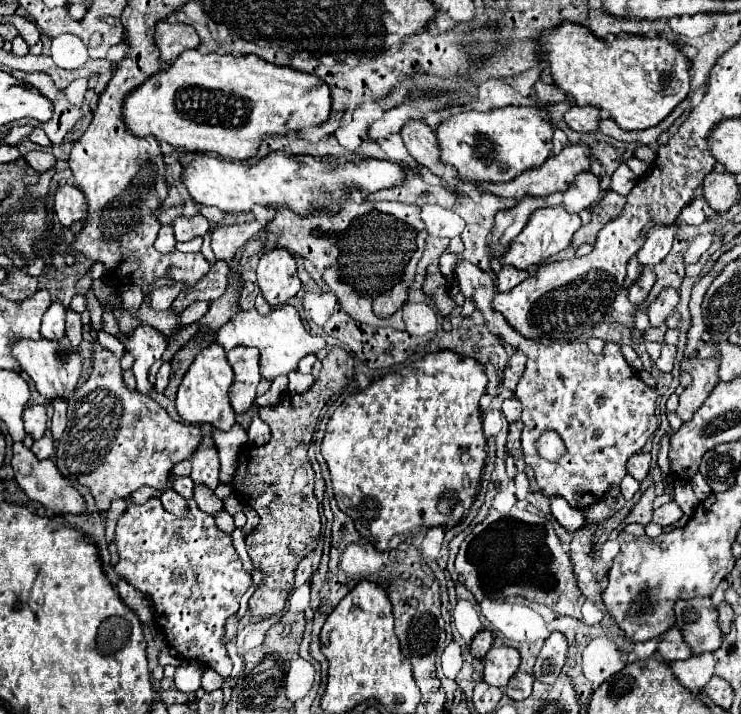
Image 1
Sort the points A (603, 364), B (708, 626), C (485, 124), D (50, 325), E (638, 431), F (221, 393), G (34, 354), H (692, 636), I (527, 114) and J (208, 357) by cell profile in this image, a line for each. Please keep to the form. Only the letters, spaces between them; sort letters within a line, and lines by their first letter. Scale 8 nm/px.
A E
B H
C I
D
F J
G

